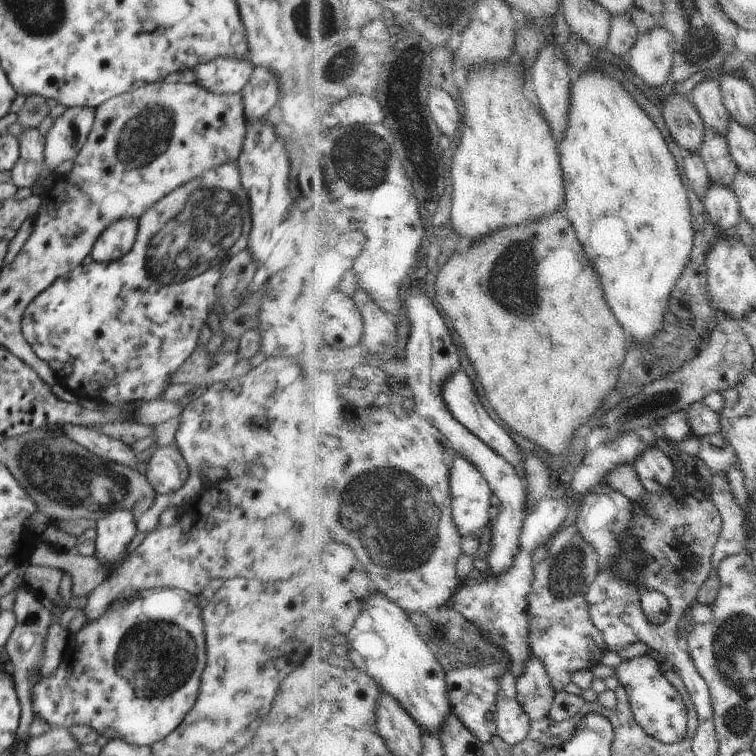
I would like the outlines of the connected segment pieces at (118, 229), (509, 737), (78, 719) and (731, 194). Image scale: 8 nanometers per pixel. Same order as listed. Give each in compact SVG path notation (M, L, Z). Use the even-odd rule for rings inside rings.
M122 218L110 224L96 240L90 256L96 263L116 262L126 256L137 238L139 222L136 218Z
M506 670L506 674L502 676L502 690L498 702L498 735L512 747L528 740L534 722L520 704L518 682L519 678L516 678L513 670Z
M180 588L142 590L140 594L132 594L130 598L120 598L118 602L112 602L112 606L106 610L106 614L102 614L98 620L88 622L77 634L72 635L69 648L65 651L58 670L50 676L39 676L38 684L34 684L34 688L31 688L33 714L36 714L36 718L40 716L48 726L62 726L62 728L71 728L75 725L90 726L92 730L96 730L98 734L108 739L120 738L135 746L151 748L156 742L176 730L180 726L180 722L184 721L186 714L192 710L192 706L198 699L201 676L206 664L204 622L202 622L202 609L198 606L196 595Z
M713 182L706 194L705 206L724 235L728 229L738 226L743 218L740 200L733 186Z

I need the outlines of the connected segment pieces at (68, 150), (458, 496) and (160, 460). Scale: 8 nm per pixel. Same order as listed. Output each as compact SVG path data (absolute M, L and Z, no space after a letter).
M86 106L68 108L45 137L45 166L52 173L60 164L74 160L90 135L95 110Z
M459 455L452 468L452 498L454 520L464 538L478 536L492 522L492 496L495 495L485 475L463 455Z
M158 446L147 465L147 482L156 494L170 494L179 490L189 476L189 469L176 446Z

